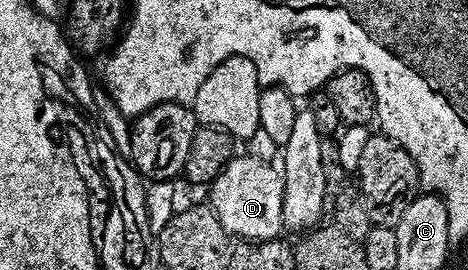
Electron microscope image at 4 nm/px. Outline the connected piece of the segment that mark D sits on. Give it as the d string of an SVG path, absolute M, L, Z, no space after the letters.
M233 158L220 173L219 178L210 185L212 191L211 211L222 222L222 226L231 236L240 236L243 240L263 242L281 239L285 231L283 222L284 178L279 167L271 168L260 160L240 160Z

